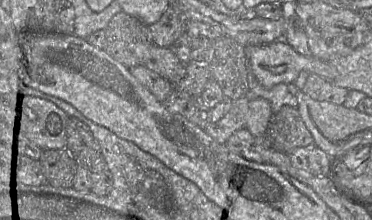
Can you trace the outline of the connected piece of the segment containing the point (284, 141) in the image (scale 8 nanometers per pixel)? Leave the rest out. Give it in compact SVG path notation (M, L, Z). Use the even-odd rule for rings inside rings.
M285 105L270 116L264 141L268 147L284 153L313 145L312 135L297 108Z

